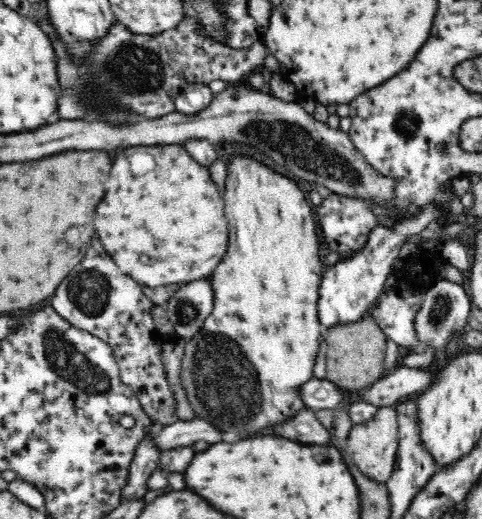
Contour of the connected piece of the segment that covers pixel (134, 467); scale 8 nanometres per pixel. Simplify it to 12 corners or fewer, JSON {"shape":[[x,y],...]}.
{"shape":[[153,421],[139,440],[129,467],[122,500],[142,498],[147,478],[159,469],[156,434],[164,424]]}

